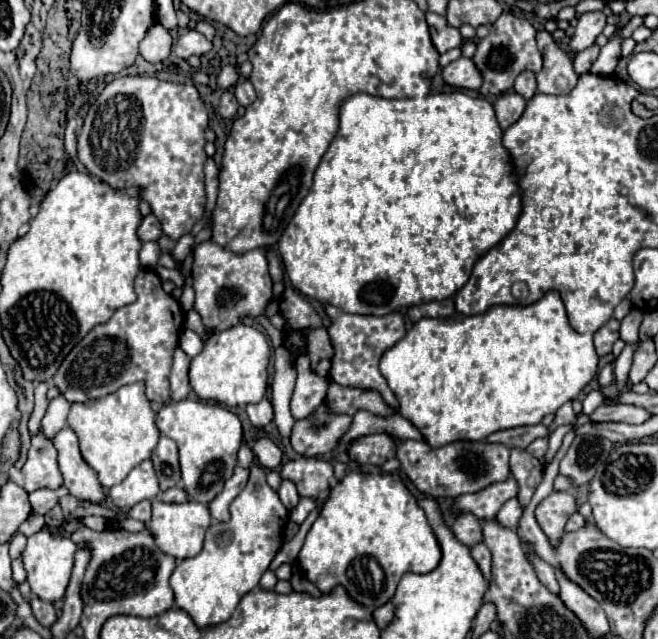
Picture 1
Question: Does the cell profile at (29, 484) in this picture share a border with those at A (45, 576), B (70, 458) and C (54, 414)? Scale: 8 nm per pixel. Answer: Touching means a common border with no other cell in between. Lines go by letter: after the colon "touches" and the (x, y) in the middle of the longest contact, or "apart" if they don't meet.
A: apart
B: touches (56, 461)
C: touches (44, 435)

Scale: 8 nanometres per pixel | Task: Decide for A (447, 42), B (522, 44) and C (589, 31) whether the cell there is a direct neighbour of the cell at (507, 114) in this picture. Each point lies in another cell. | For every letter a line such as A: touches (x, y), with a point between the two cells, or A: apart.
A: apart
B: touches (502, 93)
C: apart

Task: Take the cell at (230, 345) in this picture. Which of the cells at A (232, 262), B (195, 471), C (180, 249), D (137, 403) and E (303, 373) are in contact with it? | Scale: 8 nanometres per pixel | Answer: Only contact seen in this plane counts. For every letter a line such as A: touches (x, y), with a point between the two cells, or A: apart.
A: touches (228, 328)
B: touches (212, 401)
C: apart
D: apart
E: apart

